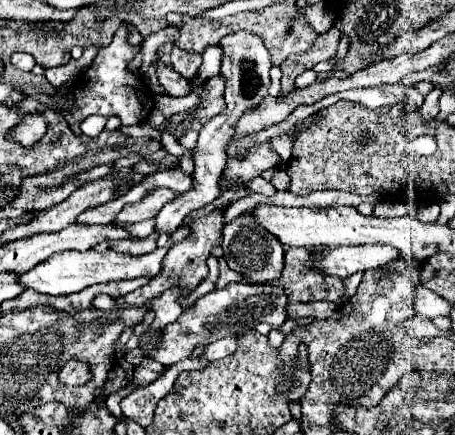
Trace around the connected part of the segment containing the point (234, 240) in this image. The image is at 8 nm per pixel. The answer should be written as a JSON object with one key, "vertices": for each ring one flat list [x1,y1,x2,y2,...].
{"vertices":[[244,212,238,218,234,218,232,222,224,224,222,248,224,248,224,256,228,260,228,266,232,266,232,270,244,274,248,278,248,282,268,282,268,280,278,278,282,272,284,248,276,240,276,236,272,236,268,230,264,230,264,226,258,224,258,220,254,218,252,212,250,214]]}

